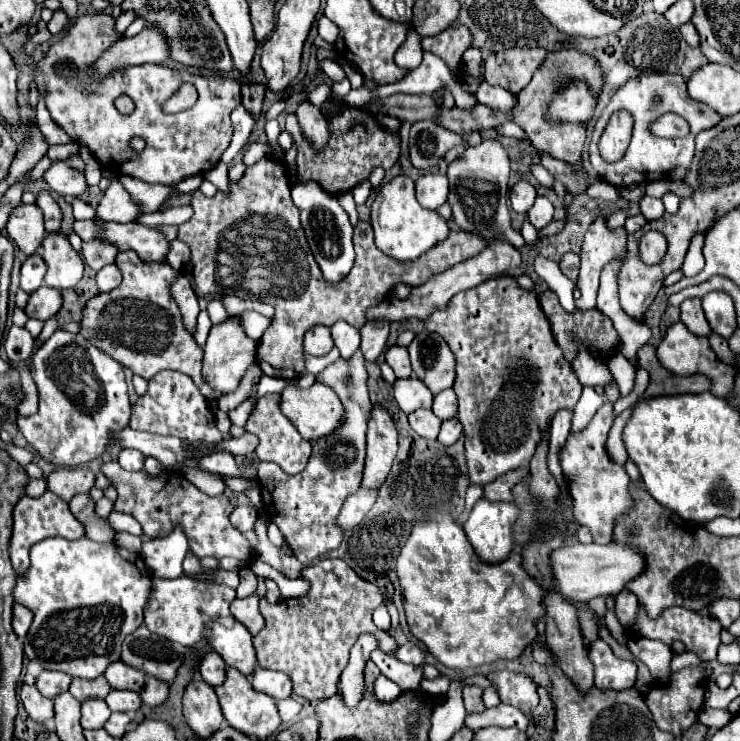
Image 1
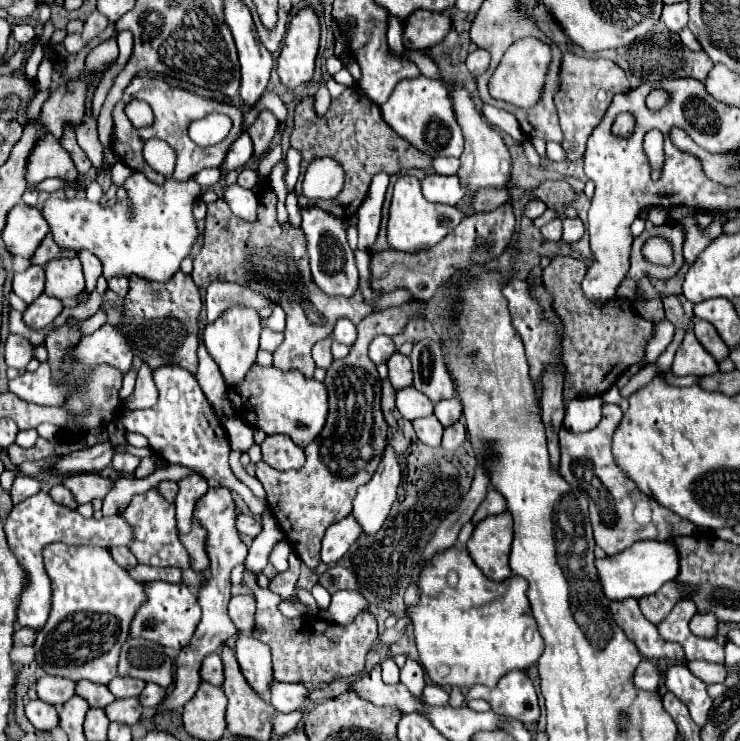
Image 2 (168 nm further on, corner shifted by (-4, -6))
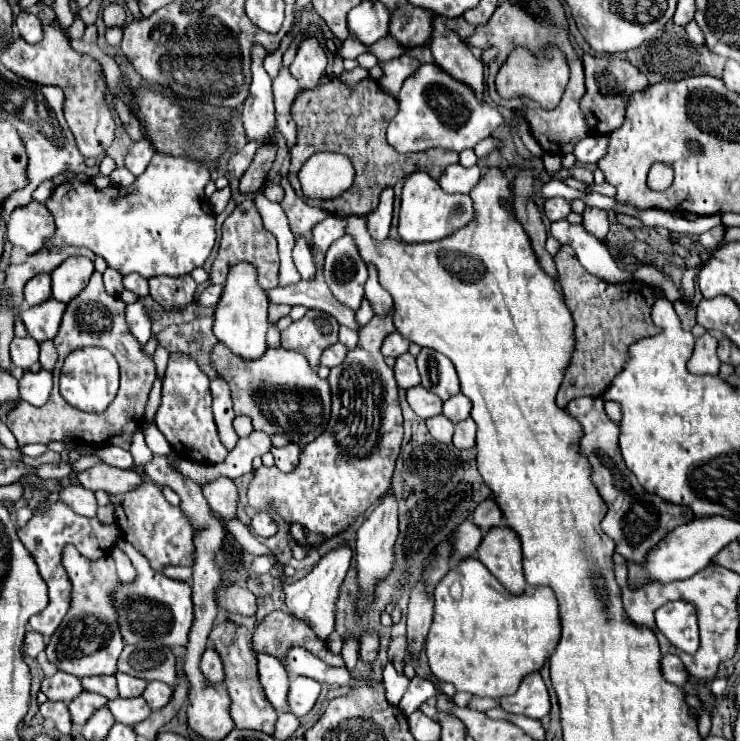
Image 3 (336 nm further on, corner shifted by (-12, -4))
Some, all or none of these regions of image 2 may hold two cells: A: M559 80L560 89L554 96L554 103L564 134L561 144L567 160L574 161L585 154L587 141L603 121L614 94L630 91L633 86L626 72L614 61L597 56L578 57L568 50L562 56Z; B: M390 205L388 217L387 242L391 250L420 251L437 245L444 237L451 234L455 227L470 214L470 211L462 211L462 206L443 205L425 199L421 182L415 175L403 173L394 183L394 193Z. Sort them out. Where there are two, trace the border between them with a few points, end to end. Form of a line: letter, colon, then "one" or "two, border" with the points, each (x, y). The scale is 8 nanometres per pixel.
A: one
B: one

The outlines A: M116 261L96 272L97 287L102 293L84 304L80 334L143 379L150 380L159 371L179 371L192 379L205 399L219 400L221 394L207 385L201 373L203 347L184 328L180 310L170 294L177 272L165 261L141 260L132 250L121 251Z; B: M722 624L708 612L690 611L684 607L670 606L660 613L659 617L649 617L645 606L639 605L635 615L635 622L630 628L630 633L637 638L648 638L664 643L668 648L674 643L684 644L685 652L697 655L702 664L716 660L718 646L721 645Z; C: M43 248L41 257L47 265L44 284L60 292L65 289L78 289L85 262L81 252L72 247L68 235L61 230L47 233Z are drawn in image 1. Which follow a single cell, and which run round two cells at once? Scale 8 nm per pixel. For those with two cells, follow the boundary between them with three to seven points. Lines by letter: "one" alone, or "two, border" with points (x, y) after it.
A: two, border (117, 262), (122, 276), (121, 281), (117, 286), (102, 292)
B: one
C: one

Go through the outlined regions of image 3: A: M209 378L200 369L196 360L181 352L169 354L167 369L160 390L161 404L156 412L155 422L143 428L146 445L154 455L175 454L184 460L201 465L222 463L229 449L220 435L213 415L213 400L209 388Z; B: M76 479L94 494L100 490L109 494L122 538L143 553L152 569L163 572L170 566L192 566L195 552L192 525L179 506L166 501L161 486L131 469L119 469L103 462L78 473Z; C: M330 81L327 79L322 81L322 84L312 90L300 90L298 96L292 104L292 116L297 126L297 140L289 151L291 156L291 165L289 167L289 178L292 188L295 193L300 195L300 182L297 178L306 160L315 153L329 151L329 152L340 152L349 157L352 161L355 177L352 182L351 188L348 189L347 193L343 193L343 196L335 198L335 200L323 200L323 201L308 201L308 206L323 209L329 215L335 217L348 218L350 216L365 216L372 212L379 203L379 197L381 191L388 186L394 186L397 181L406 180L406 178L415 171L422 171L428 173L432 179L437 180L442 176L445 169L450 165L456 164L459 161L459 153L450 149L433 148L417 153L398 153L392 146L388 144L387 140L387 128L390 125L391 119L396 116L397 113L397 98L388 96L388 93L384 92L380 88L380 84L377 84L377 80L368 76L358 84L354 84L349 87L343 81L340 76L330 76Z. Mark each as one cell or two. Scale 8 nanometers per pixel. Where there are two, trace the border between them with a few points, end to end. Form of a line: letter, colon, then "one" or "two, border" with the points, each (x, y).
A: two, border (155, 422), (154, 426), (171, 446), (173, 453)
B: two, border (144, 478), (130, 490), (109, 496)
C: one

